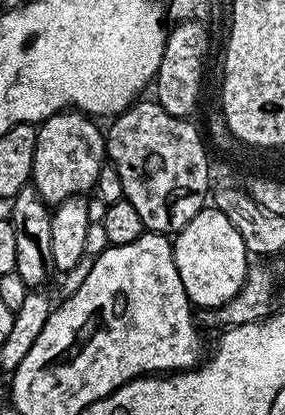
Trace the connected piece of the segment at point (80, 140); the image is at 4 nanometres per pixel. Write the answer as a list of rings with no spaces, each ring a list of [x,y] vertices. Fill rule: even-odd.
[[[68,110],[58,112],[38,125],[37,150],[33,150],[31,184],[41,194],[44,204],[54,206],[65,202],[70,196],[87,194],[94,189],[97,174],[105,163],[105,132],[102,127],[98,128],[95,124],[98,123],[92,117],[78,110]]]

